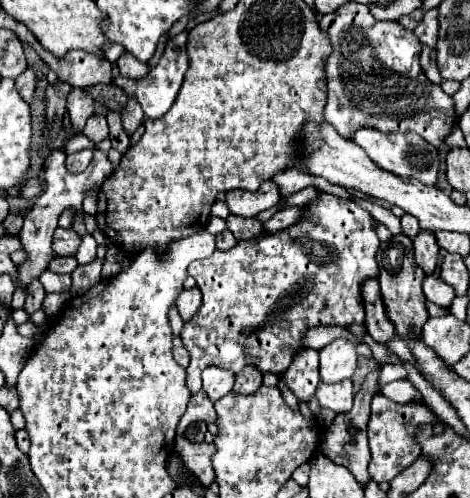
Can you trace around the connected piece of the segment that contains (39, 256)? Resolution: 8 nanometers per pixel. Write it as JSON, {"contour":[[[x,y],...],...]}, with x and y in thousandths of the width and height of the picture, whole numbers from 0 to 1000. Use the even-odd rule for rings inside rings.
{"contour":[[[119,301],[119,305],[111,305],[111,313],[102,313],[102,321],[94,321],[94,349],[98,349],[98,382],[77,398],[72,414],[51,434],[51,454],[43,462],[47,498],[60,506],[60,522],[38,534],[38,550],[43,550],[43,562],[51,562],[51,574],[60,570],[60,562],[85,554],[102,538],[102,526],[115,514],[111,470],[123,454],[123,434],[132,430],[132,422],[157,414],[162,422],[174,426],[183,382],[196,378],[200,369],[217,369],[238,349],[238,329],[226,309],[200,309],[196,325],[187,329],[187,337],[174,349],[153,349],[140,337],[140,305]]]}

